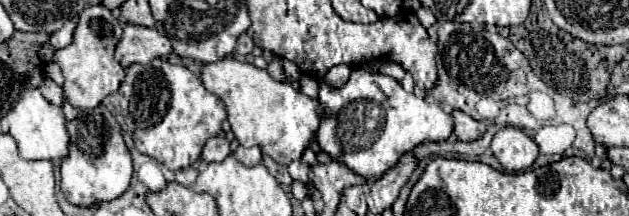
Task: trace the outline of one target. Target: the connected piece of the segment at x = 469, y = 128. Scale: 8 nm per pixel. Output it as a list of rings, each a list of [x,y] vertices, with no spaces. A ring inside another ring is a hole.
[[[454,110],[452,116],[454,116],[454,134],[458,136],[458,140],[474,142],[474,140],[484,136],[484,132],[486,132],[484,122],[474,120],[472,116],[468,116],[468,114],[460,112],[460,110]]]

